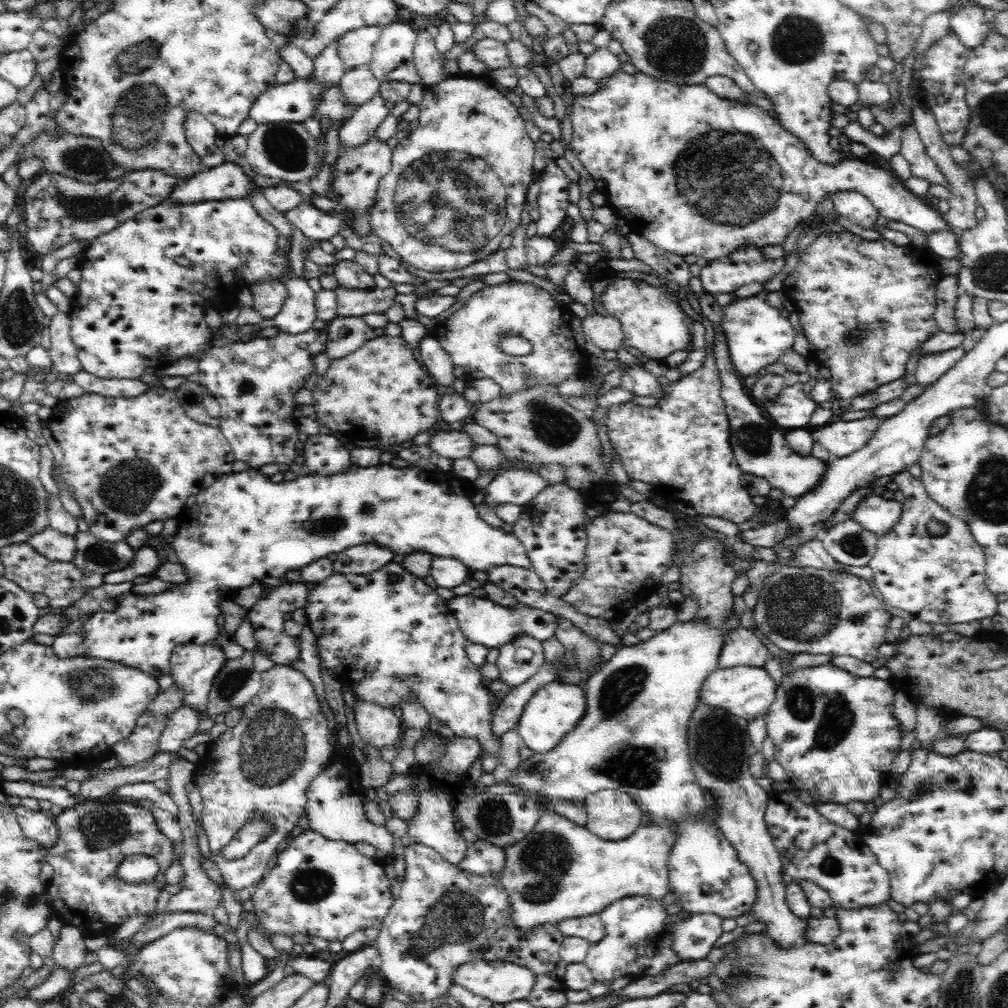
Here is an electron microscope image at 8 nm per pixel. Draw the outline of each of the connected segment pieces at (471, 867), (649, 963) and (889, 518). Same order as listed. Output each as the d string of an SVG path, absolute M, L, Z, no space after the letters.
M476 837L476 840L472 840L468 845L466 858L458 867L476 876L500 874L506 868L505 848Z
M628 896L607 904L600 911L604 936L598 942L590 943L583 962L591 970L593 982L611 982L624 976L630 980L650 978L682 961L672 949L678 920L666 911L662 899Z
M872 496L858 503L849 519L879 539L894 528L901 514L902 506L894 499L888 501L881 496Z

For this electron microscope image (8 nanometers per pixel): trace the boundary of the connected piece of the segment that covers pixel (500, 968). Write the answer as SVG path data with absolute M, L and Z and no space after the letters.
M498 960L468 962L454 972L454 984L487 998L492 1004L525 999L534 981L535 976L528 968Z

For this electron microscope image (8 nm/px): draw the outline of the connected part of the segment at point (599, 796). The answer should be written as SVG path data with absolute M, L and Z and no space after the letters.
M600 790L583 802L587 813L587 830L604 840L624 840L641 826L639 806L628 794L616 790Z

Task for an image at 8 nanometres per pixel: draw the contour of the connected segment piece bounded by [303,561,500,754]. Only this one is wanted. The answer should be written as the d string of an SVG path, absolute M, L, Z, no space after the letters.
M392 561L384 568L370 572L368 574L340 574L334 573L316 583L316 587L310 590L306 595L306 600L303 604L307 625L312 630L312 634L317 638L318 662L320 670L329 672L343 686L343 690L347 689L359 704L375 704L382 708L387 708L392 712L402 710L402 704L406 700L414 700L430 716L434 716L440 725L450 728L455 736L468 737L476 736L483 744L484 754L500 754L499 740L493 740L493 736L489 734L489 726L491 721L490 704L491 695L488 687L482 683L484 677L480 673L480 669L472 664L466 652L467 637L464 636L458 621L455 616L446 608L445 600L440 597L435 591L432 583L428 580L418 578L410 572L406 572L401 564L393 563Z

